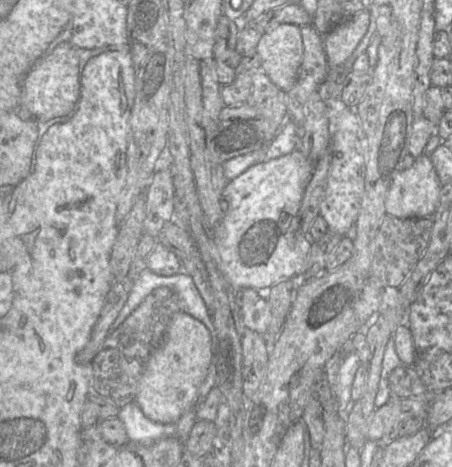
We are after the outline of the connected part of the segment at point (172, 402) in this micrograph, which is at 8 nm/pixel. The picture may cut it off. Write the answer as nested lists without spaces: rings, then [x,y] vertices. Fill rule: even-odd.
[[[178,311],[165,336],[149,358],[142,373],[135,402],[151,421],[170,424],[197,405],[199,389],[204,382],[212,358],[212,336],[201,321]]]

